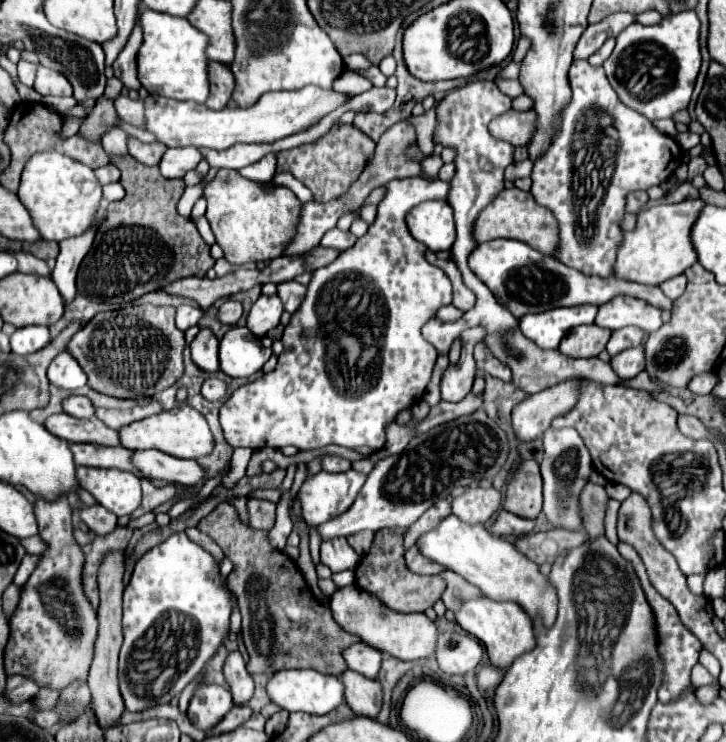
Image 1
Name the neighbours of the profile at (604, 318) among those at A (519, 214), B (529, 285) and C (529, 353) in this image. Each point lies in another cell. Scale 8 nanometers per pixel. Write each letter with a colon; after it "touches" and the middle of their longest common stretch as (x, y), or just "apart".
A: apart
B: touches (633, 297)
C: apart

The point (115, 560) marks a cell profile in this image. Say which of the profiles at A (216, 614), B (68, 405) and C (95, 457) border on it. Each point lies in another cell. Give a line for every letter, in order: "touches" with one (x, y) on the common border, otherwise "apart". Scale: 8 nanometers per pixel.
A: touches (119, 650)
B: apart
C: apart

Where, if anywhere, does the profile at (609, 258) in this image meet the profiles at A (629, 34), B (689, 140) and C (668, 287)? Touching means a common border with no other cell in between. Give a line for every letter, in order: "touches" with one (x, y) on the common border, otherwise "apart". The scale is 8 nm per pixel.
A: touches (619, 97)
B: touches (679, 144)
C: apart

